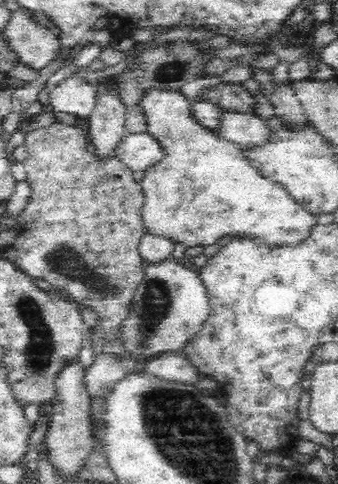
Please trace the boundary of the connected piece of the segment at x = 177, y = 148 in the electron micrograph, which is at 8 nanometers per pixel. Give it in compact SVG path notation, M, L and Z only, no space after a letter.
M150 90L140 102L145 113L146 132L156 139L163 152L160 161L142 169L144 176L138 182L144 198L138 211L144 234L166 238L172 244L184 245L187 249L198 245L208 247L218 241L224 244L234 238L252 240L270 248L295 248L312 235L318 225L318 215L310 213L296 201L283 183L264 177L247 156L249 147L228 140L216 129L198 122L193 114L193 101L187 100L179 90Z

